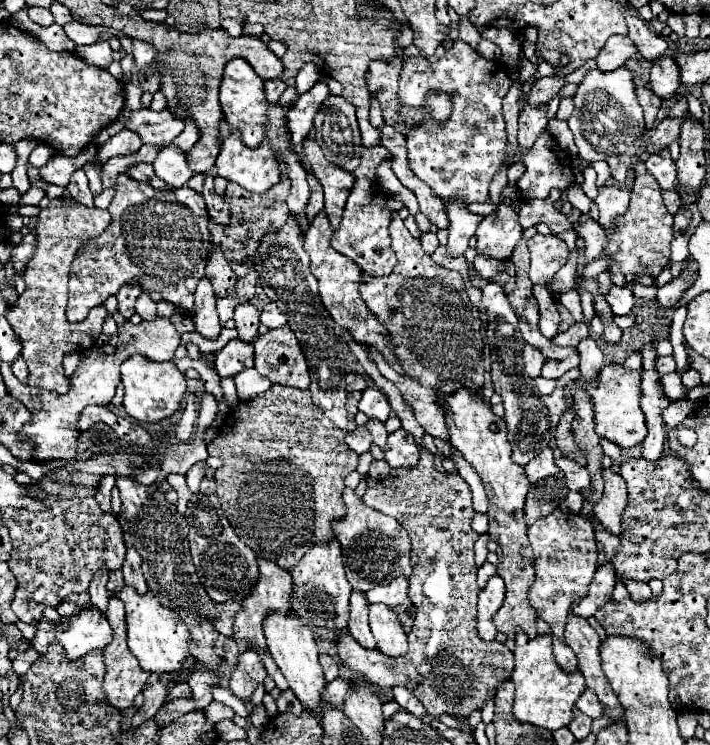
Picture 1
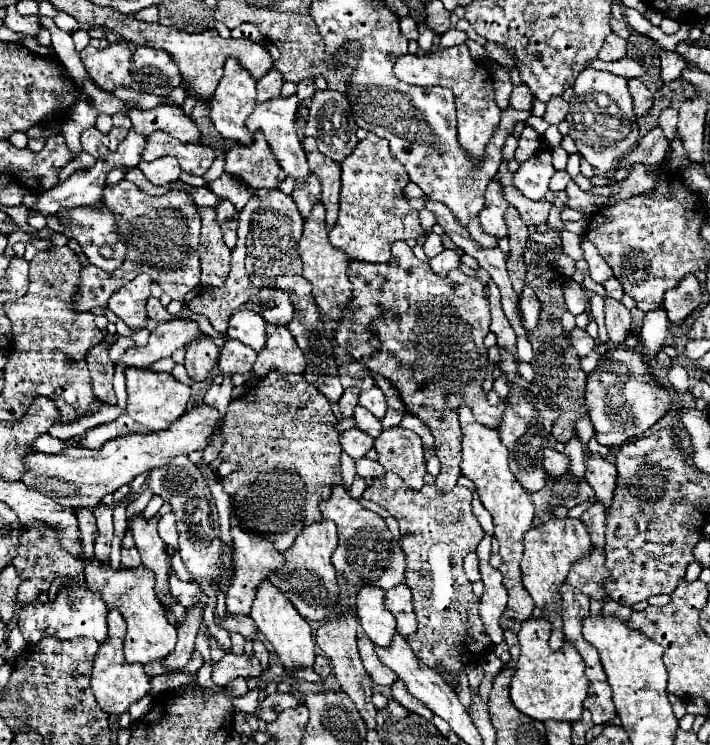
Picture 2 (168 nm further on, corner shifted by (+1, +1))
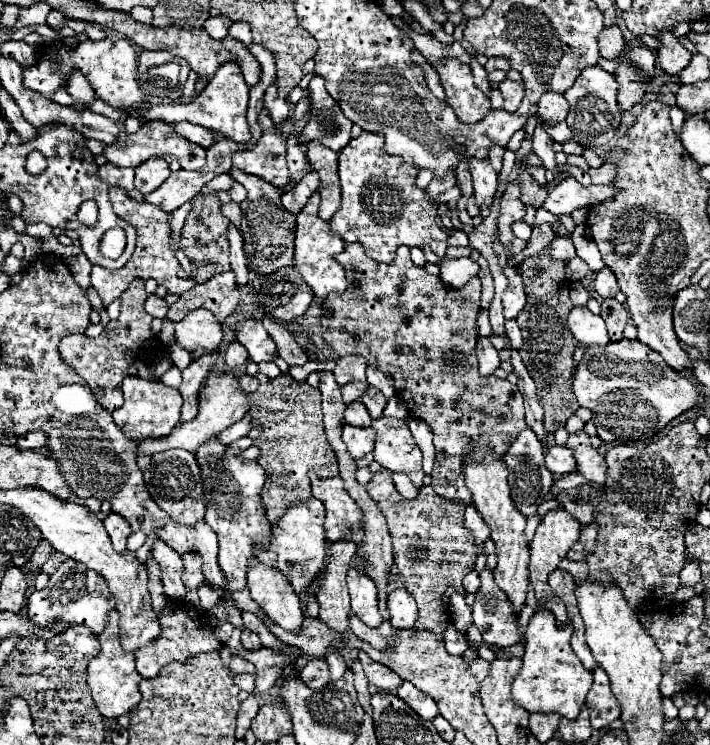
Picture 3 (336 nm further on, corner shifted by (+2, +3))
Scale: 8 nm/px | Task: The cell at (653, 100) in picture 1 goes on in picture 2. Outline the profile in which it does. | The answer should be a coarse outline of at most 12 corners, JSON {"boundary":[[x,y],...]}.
{"boundary":[[628,80],[634,114],[644,116],[654,102],[640,80]]}

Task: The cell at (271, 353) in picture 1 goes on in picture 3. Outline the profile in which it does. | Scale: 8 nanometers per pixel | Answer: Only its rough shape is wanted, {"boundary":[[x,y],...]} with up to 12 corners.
{"boundary":[[263,318],[289,366],[307,362],[305,350],[281,322]]}

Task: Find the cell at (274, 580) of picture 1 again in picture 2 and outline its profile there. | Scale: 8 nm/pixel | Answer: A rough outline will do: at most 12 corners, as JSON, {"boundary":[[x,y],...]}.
{"boundary":[[230,514],[234,576],[232,614],[250,614],[256,586],[284,556]]}

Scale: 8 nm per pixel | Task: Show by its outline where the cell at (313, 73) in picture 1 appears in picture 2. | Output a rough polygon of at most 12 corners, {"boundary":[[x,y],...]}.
{"boundary":[[298,98],[256,104],[246,118],[262,130],[282,170],[302,182],[310,170],[296,134]]}

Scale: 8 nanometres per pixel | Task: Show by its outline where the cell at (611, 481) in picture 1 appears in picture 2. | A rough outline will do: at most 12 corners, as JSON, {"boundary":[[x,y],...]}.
{"boundary":[[588,454],[584,480],[596,500],[610,506],[616,466],[600,454]]}

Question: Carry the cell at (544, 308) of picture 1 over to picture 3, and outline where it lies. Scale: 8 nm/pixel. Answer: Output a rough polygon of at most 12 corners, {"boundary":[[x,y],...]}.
{"boundary":[[505,266],[509,286],[503,292],[505,318],[525,308],[525,288],[515,268]]}

